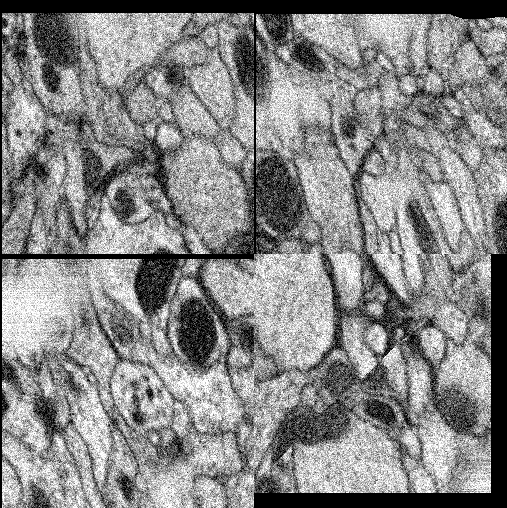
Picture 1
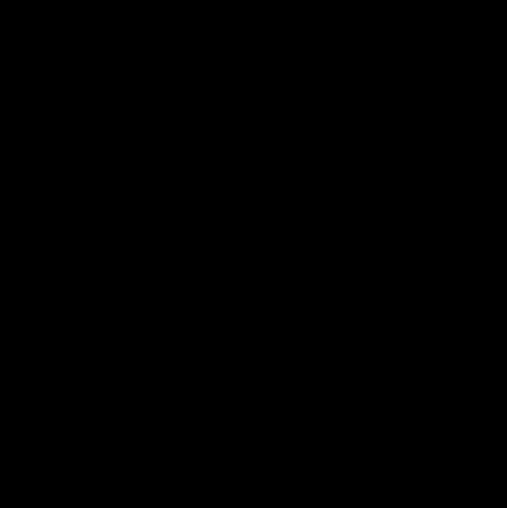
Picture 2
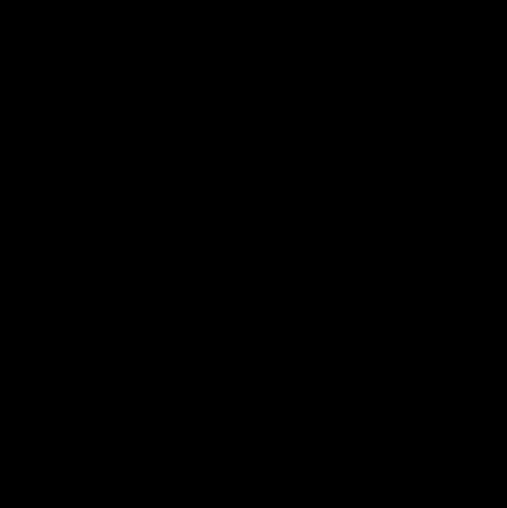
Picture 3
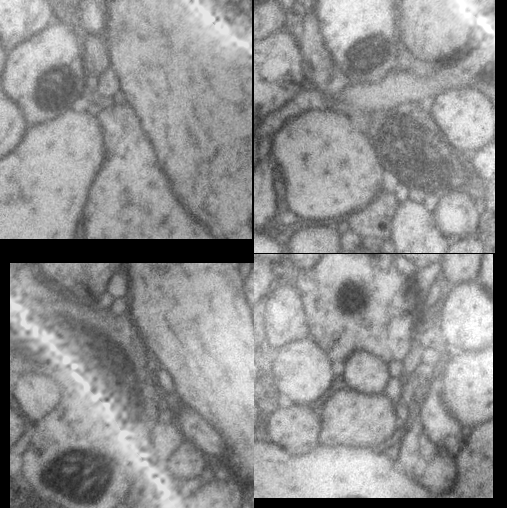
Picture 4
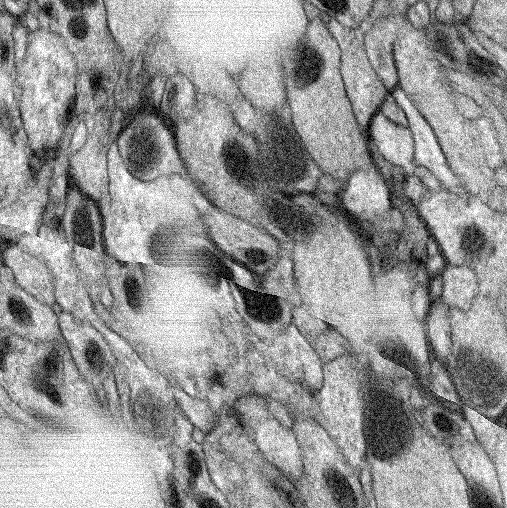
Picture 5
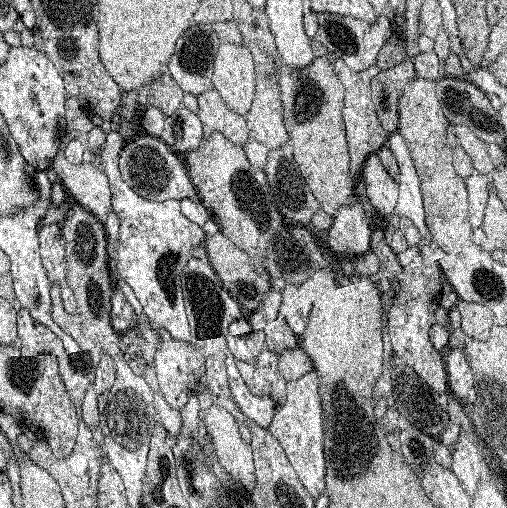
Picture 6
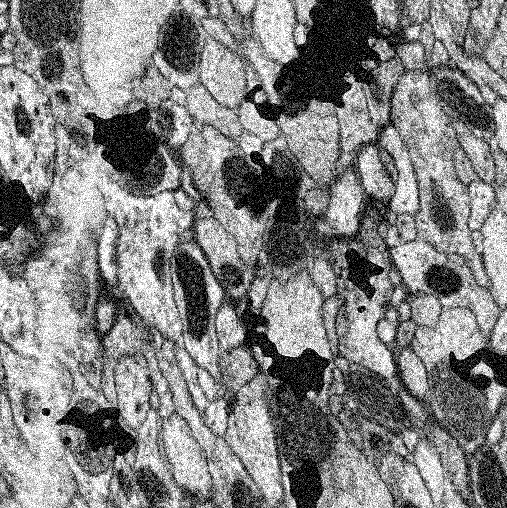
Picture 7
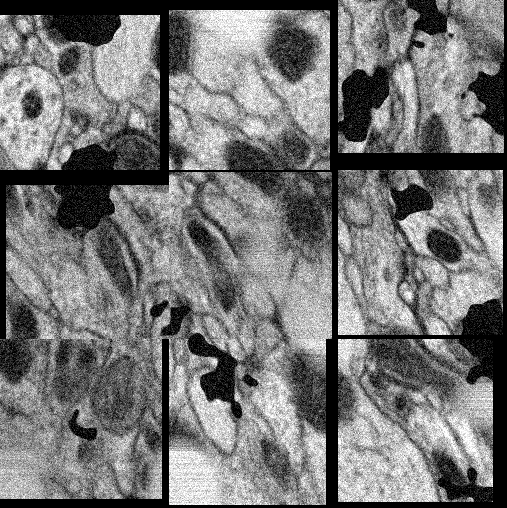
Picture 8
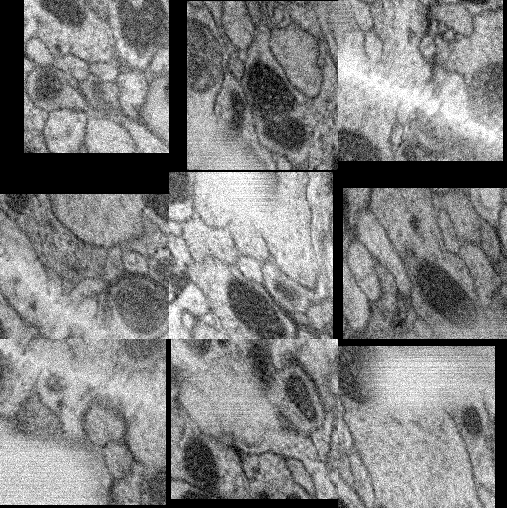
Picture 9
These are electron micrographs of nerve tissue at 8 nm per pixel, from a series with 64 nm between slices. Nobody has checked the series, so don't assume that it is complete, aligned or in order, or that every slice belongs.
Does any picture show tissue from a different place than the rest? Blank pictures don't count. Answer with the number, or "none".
4

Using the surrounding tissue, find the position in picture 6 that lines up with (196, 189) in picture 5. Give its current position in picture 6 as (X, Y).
(205, 213)

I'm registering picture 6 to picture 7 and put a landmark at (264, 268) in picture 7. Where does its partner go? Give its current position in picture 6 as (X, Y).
(277, 280)

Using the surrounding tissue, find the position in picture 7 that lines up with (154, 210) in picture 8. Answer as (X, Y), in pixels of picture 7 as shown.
(136, 222)

